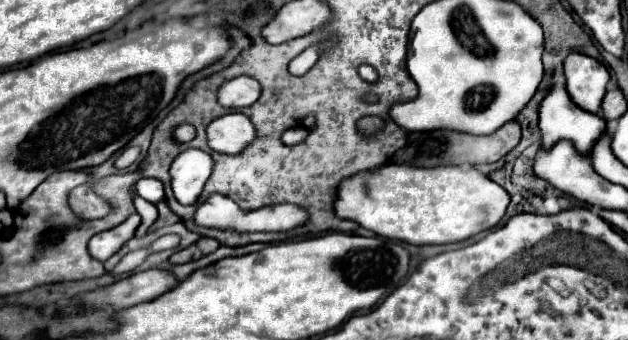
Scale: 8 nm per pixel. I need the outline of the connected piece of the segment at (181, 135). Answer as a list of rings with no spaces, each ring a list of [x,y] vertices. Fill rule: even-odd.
[[[182,124],[182,126],[178,126],[178,128],[174,130],[174,138],[176,138],[178,142],[190,142],[194,136],[196,136],[196,130],[194,130],[192,124]]]

